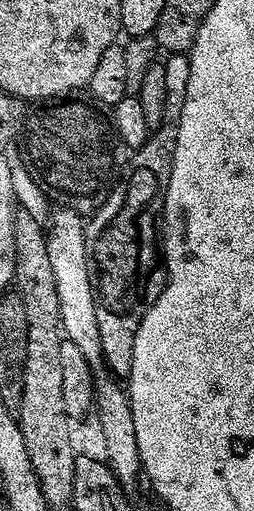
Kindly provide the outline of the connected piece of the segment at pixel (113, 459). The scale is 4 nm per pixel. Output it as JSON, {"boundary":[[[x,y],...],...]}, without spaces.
{"boundary":[[[68,208],[54,209],[53,219],[47,222],[47,256],[51,258],[51,272],[55,272],[55,288],[59,292],[59,312],[64,337],[71,344],[79,344],[79,352],[93,369],[93,396],[96,413],[101,413],[101,434],[105,437],[107,465],[117,477],[122,490],[133,492],[137,481],[142,481],[143,471],[139,460],[139,444],[135,440],[135,420],[131,416],[131,404],[124,385],[105,365],[103,344],[99,340],[99,320],[95,320],[95,300],[89,279],[85,226],[82,215]]]}

